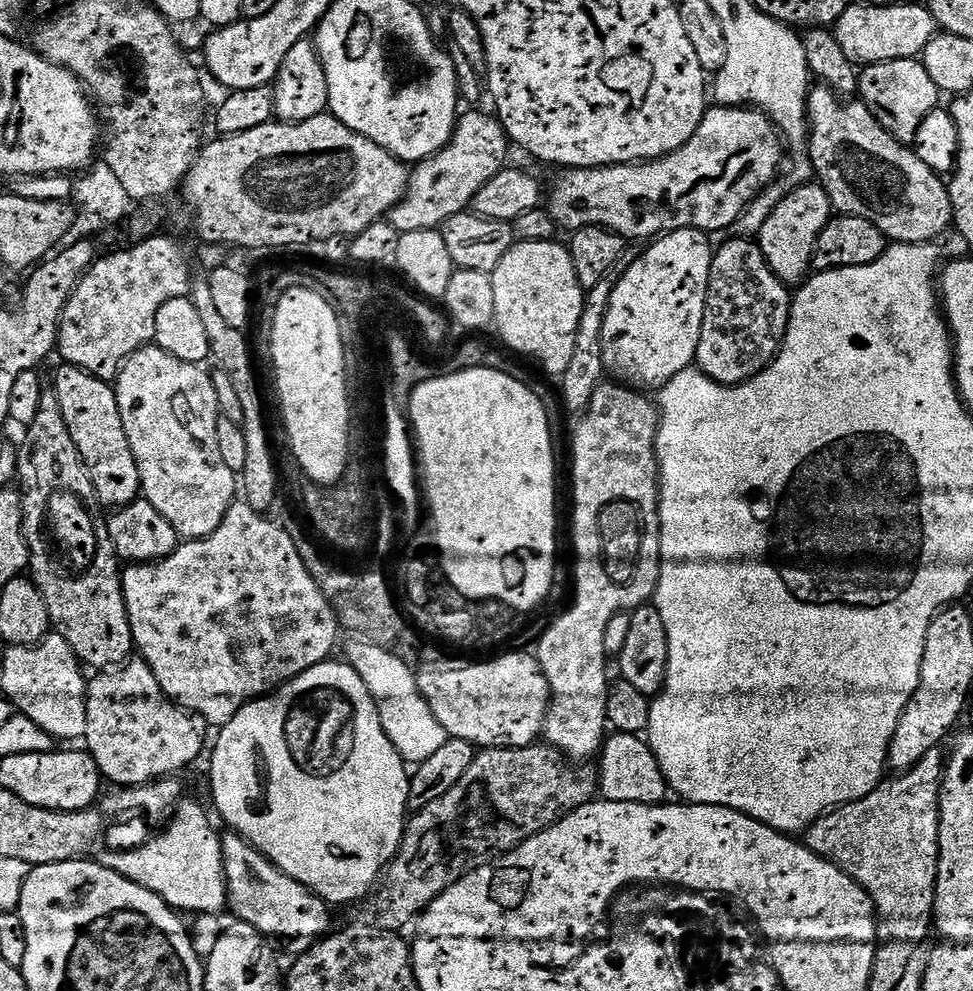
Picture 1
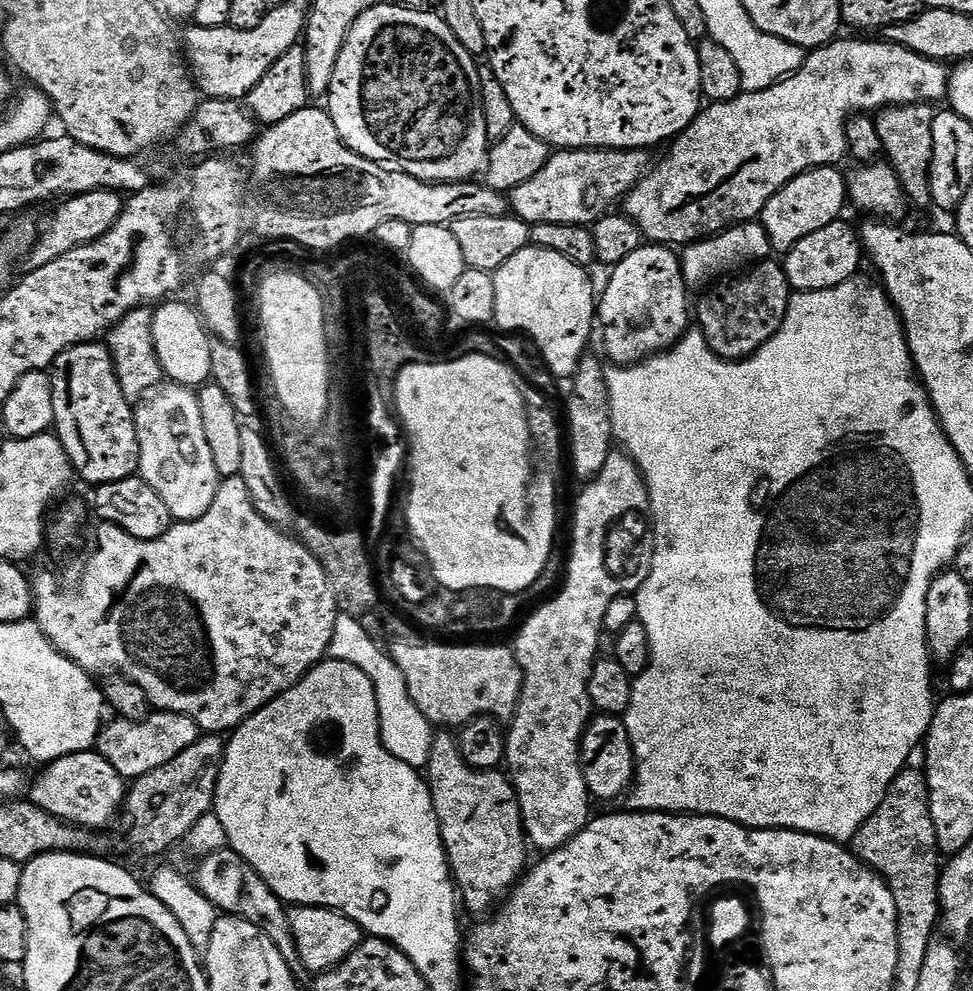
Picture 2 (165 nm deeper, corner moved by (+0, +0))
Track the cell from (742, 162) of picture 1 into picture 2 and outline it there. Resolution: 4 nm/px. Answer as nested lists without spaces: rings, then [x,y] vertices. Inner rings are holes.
[[[837,38],[830,44],[824,44],[822,47],[809,51],[804,58],[804,64],[790,76],[785,76],[777,84],[771,84],[766,90],[757,92],[741,91],[739,96],[733,100],[718,100],[709,103],[699,114],[689,128],[685,128],[679,136],[671,141],[672,149],[668,152],[668,157],[664,161],[657,163],[655,167],[649,170],[630,190],[628,195],[622,201],[623,215],[629,216],[633,222],[640,228],[641,237],[645,241],[651,242],[656,246],[687,246],[696,243],[698,240],[707,240],[710,236],[717,236],[720,232],[728,228],[734,228],[738,224],[746,224],[755,221],[759,217],[761,210],[782,190],[782,186],[789,184],[798,174],[808,172],[811,168],[826,168],[839,165],[840,159],[848,156],[848,139],[846,138],[846,129],[848,122],[857,114],[876,114],[885,108],[890,108],[898,104],[930,104],[935,105],[936,100],[943,101],[948,95],[948,78],[950,68],[947,63],[931,60],[922,54],[914,54],[909,48],[902,47],[901,44],[891,42],[881,42],[876,38],[860,38],[864,40],[843,40]]]

